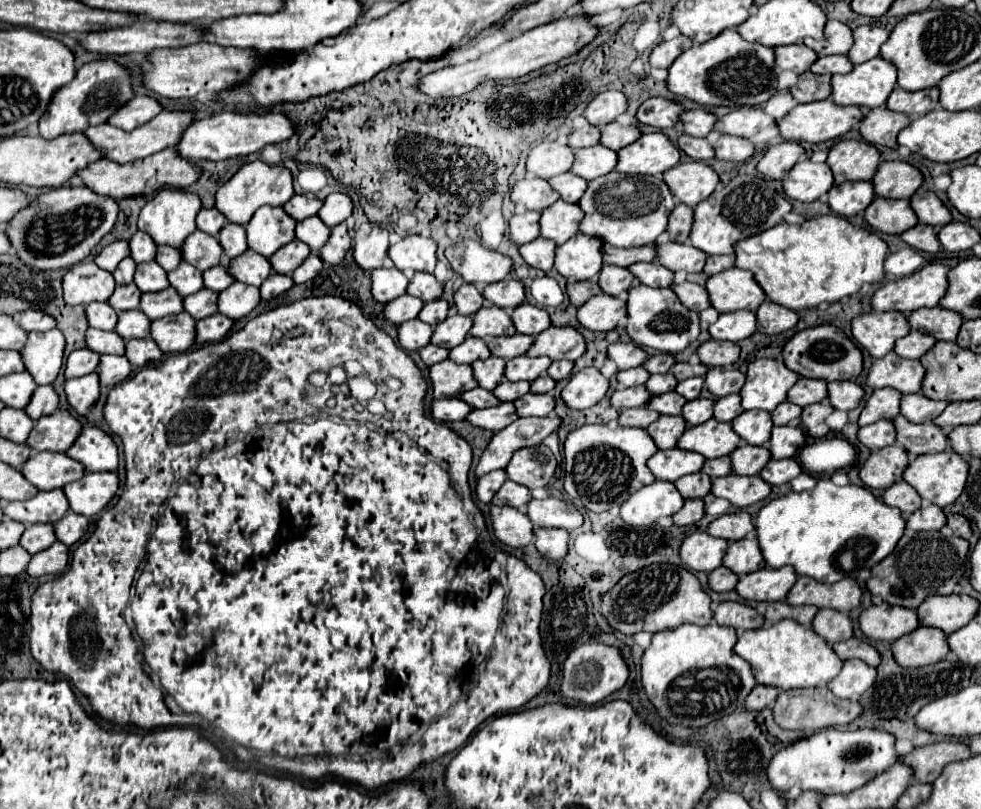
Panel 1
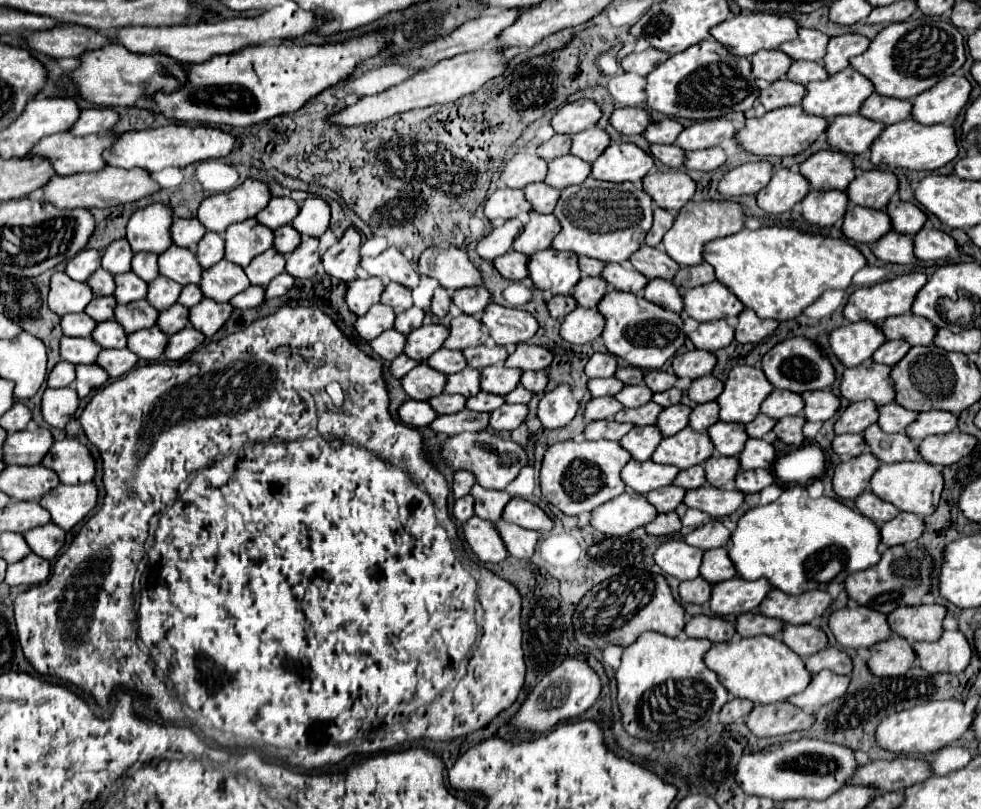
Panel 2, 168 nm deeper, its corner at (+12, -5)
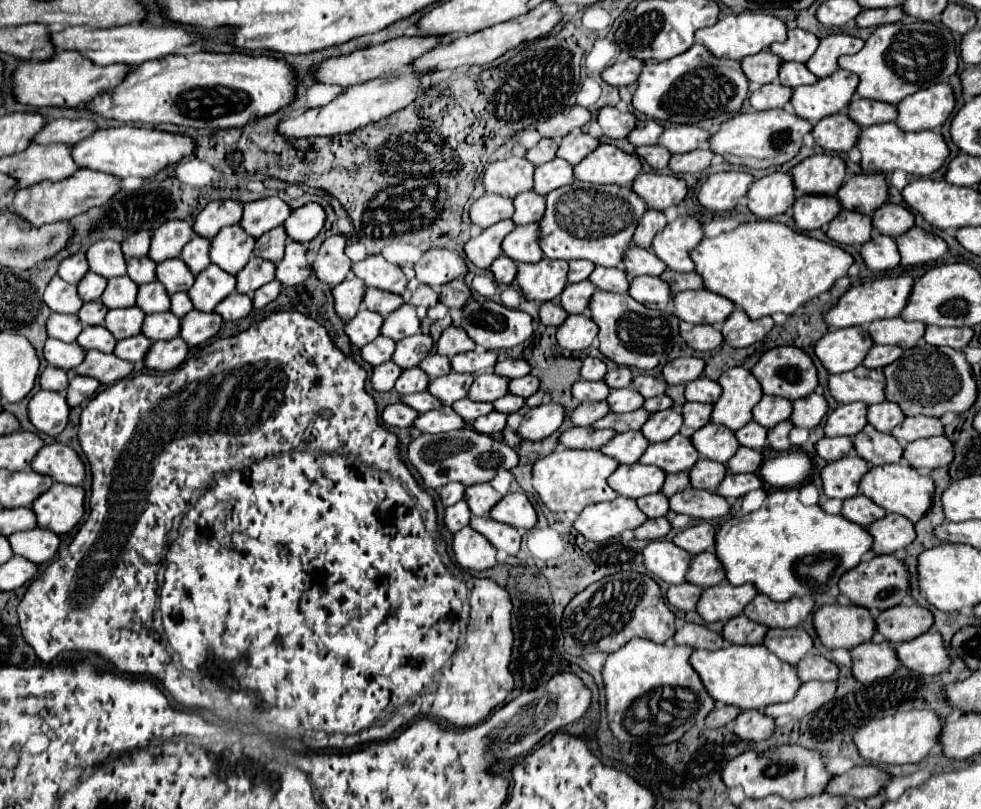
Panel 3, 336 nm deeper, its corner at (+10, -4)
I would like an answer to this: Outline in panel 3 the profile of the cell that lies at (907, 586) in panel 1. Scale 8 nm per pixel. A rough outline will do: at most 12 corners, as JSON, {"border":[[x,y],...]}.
{"border":[[873,555],[839,589],[873,615],[901,605],[909,571],[895,555]]}

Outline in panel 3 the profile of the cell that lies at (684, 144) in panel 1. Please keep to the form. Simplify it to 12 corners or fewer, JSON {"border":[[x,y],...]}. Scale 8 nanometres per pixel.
{"border":[[661,145],[639,147],[637,155],[653,169],[665,169],[671,153]]}

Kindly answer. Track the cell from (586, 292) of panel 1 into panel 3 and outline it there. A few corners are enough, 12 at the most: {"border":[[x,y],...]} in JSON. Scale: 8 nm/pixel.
{"border":[[559,299],[539,307],[541,323],[559,327],[567,311]]}

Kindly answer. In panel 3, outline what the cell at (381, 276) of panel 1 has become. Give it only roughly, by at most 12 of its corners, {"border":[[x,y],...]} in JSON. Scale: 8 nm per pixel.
{"border":[[355,275],[333,287],[335,311],[351,321],[367,287]]}

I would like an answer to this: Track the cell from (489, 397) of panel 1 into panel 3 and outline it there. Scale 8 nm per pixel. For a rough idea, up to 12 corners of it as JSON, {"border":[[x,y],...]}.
{"border":[[431,393],[403,395],[401,401],[419,413],[439,409]]}

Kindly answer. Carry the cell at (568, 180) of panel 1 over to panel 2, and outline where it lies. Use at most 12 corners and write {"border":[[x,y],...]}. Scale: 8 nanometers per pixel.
{"border":[[545,182],[525,186],[533,212],[551,214],[559,190]]}

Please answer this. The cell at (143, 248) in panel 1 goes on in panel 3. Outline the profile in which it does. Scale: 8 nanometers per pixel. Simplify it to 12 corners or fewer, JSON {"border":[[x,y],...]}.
{"border":[[121,243],[89,247],[91,271],[105,279],[125,275]]}

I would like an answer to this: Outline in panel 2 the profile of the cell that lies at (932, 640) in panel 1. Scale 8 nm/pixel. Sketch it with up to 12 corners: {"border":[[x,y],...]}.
{"border":[[891,636],[869,648],[873,676],[901,676],[915,660],[905,638]]}

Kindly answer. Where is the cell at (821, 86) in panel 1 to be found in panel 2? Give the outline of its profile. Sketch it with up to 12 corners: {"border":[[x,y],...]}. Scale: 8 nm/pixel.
{"border":[[783,78],[761,90],[765,110],[795,106],[803,84]]}

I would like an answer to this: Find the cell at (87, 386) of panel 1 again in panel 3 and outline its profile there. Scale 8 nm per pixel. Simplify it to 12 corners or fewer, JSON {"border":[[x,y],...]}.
{"border":[[37,391],[29,419],[37,431],[59,435],[69,417],[63,393]]}

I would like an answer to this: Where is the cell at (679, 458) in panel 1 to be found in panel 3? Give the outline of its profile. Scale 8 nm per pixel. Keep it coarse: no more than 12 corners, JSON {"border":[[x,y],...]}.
{"border":[[619,465],[609,485],[623,497],[657,493],[667,473],[653,465]]}

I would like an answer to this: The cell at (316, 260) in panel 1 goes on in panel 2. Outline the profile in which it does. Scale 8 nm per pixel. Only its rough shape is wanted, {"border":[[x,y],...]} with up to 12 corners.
{"border":[[285,272],[265,286],[265,300],[283,296],[295,278]]}

